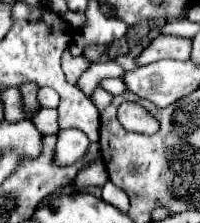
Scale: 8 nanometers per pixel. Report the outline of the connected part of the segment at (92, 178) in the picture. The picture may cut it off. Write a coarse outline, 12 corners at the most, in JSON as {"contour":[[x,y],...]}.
{"contour":[[93,162],[75,178],[75,192],[103,186],[109,178],[103,162]]}

